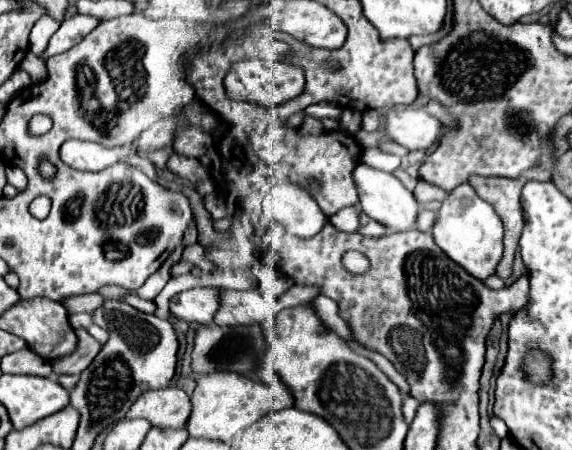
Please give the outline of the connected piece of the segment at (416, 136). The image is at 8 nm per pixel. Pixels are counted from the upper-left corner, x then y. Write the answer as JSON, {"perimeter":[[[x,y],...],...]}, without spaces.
{"perimeter":[[[391,110],[385,116],[385,132],[407,150],[427,150],[441,136],[441,122],[423,110]]]}

